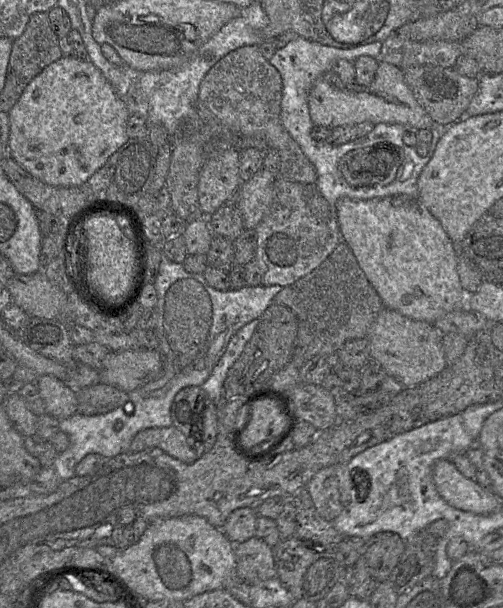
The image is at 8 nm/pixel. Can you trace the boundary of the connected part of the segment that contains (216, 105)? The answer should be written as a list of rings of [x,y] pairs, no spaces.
[[[247,45],[225,55],[207,72],[200,83],[198,99],[232,133],[240,137],[261,137],[268,148],[275,149],[281,160],[280,177],[301,184],[316,184],[314,166],[281,122],[282,91],[278,70],[265,59],[257,45]]]

